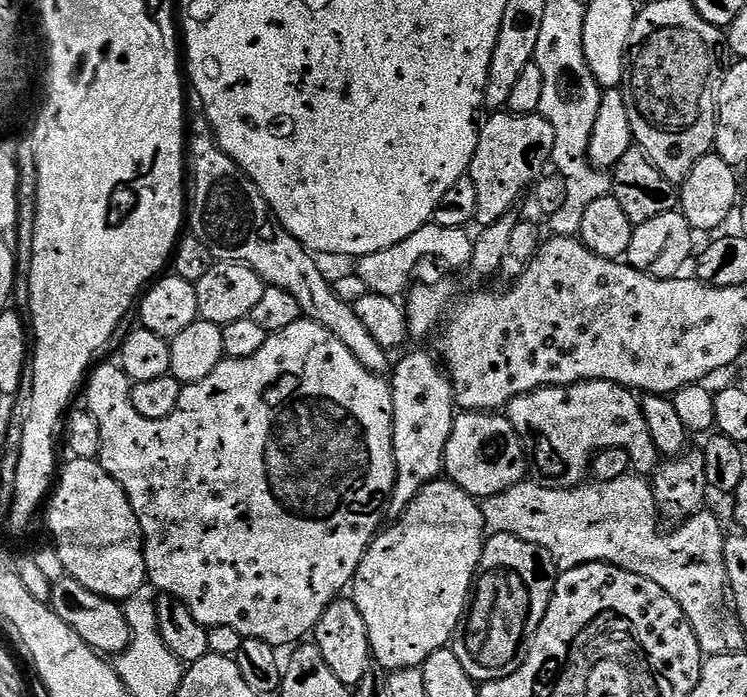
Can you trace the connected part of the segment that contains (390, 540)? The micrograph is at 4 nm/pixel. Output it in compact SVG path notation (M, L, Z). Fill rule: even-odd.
M441 478L433 482L433 484L427 484L418 494L418 498L414 498L414 502L410 502L410 506L404 511L404 515L399 517L398 522L393 524L396 524L393 528L385 527L366 550L366 554L356 571L356 576L352 579L350 585L350 599L358 606L358 610L362 614L362 622L366 622L373 661L385 670L419 668L426 662L426 658L430 658L430 654L434 654L439 648L446 648L451 645L456 627L462 623L466 615L470 597L474 592L476 568L480 564L486 539L484 510L481 501L477 497L466 494L466 490L462 490L457 484L452 483L451 480Z

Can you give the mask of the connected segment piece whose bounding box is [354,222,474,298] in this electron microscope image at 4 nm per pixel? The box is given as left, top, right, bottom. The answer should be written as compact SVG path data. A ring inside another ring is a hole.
M429 222L422 226L422 230L414 230L410 238L402 238L394 246L386 250L378 250L378 254L366 254L355 261L355 275L366 282L369 292L400 298L413 287L412 275L419 270L420 264L427 260L440 259L448 268L467 269L472 261L472 245L474 236L468 228L455 228L454 226L438 226L435 222Z

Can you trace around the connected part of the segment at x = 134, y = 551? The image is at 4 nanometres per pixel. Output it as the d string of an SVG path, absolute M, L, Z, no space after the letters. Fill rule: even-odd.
M69 459L69 464L63 465L62 471L58 476L58 483L55 485L54 491L50 496L48 508L48 528L52 531L55 550L62 558L67 575L71 579L77 580L82 586L86 586L86 590L90 590L99 596L105 596L108 600L123 602L130 598L130 594L134 594L142 587L148 579L148 571L146 570L146 562L144 561L144 535L140 529L138 518L134 514L134 510L130 506L130 502L126 498L126 494L122 490L122 486L118 486L118 482L114 482L114 478L110 478L110 474L106 474L106 470L102 467L99 460L78 460Z

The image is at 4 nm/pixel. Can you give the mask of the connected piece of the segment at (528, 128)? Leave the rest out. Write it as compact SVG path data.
M496 110L492 116L483 121L480 126L478 146L474 150L472 165L468 167L468 175L474 182L474 190L478 193L478 210L475 223L480 228L490 226L502 218L502 214L513 211L516 203L524 196L524 191L531 189L541 176L545 175L552 159L554 150L554 126L546 122L546 118L539 114L518 114L507 110Z

